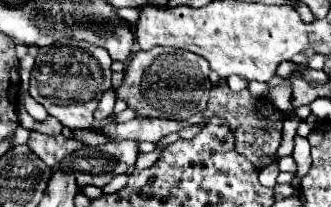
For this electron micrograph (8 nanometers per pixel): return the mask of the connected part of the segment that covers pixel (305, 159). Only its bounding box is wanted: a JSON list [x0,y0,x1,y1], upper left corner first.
[293,136,311,178]

